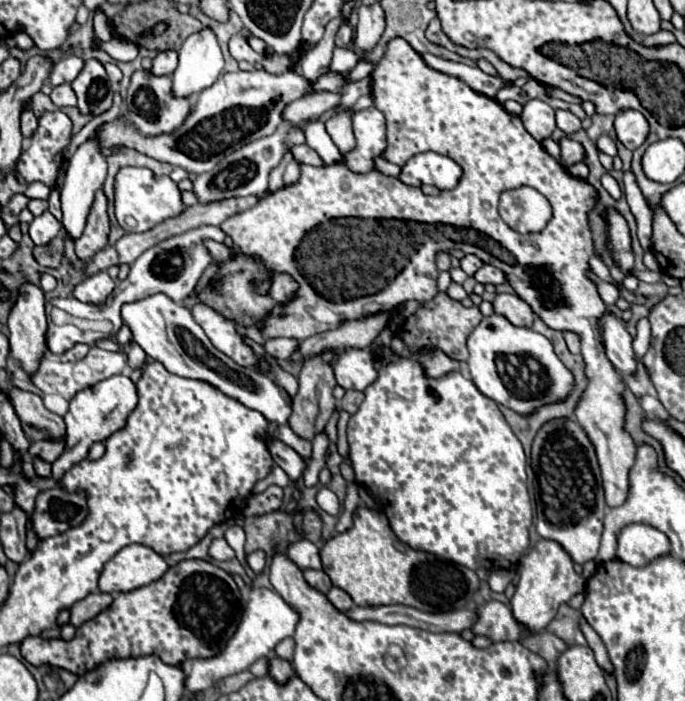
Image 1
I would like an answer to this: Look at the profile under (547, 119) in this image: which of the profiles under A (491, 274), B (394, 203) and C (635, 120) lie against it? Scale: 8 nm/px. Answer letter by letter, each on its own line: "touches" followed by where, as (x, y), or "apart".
A: apart
B: touches (527, 130)
C: apart

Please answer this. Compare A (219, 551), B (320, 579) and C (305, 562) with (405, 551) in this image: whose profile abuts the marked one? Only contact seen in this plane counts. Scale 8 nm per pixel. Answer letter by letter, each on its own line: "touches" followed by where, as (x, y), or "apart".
A: apart
B: touches (328, 576)
C: touches (320, 558)

